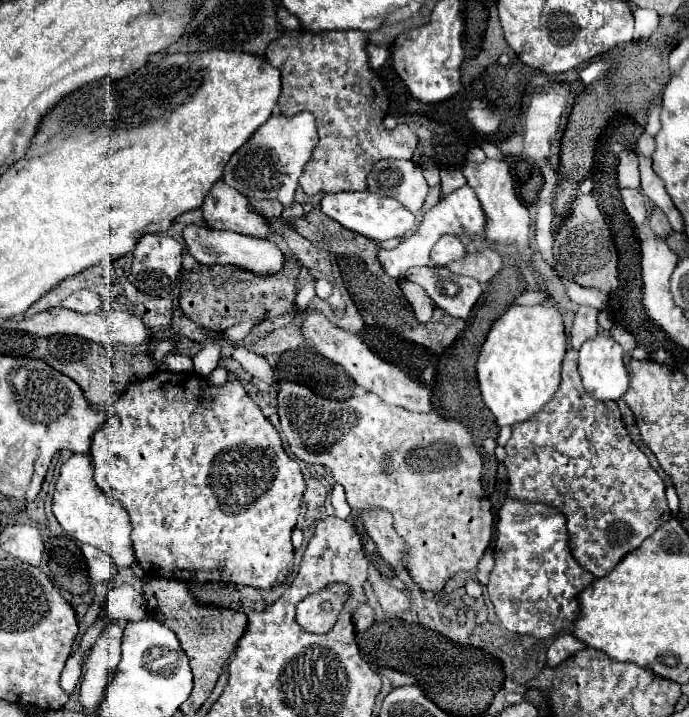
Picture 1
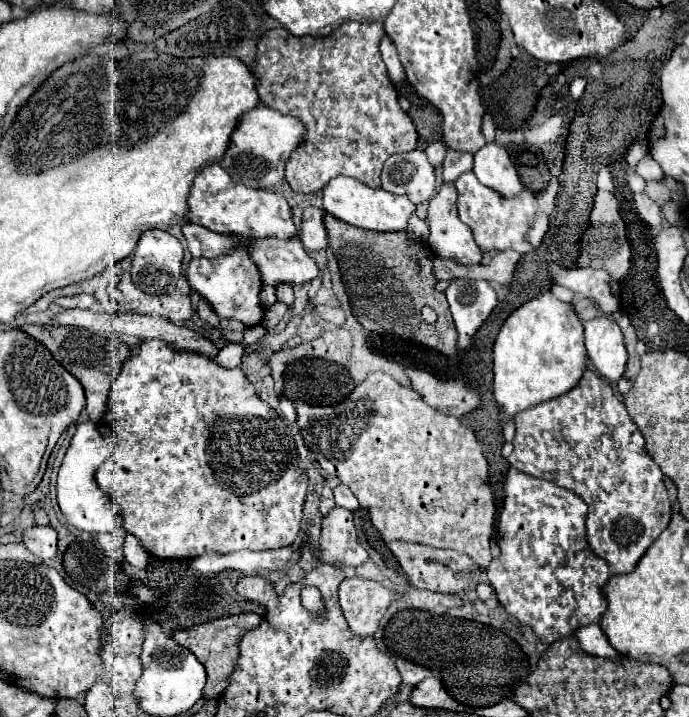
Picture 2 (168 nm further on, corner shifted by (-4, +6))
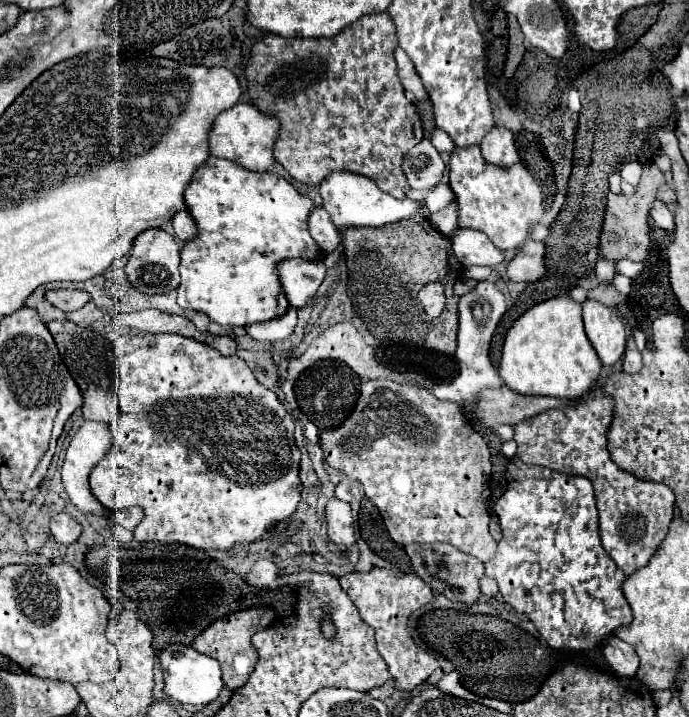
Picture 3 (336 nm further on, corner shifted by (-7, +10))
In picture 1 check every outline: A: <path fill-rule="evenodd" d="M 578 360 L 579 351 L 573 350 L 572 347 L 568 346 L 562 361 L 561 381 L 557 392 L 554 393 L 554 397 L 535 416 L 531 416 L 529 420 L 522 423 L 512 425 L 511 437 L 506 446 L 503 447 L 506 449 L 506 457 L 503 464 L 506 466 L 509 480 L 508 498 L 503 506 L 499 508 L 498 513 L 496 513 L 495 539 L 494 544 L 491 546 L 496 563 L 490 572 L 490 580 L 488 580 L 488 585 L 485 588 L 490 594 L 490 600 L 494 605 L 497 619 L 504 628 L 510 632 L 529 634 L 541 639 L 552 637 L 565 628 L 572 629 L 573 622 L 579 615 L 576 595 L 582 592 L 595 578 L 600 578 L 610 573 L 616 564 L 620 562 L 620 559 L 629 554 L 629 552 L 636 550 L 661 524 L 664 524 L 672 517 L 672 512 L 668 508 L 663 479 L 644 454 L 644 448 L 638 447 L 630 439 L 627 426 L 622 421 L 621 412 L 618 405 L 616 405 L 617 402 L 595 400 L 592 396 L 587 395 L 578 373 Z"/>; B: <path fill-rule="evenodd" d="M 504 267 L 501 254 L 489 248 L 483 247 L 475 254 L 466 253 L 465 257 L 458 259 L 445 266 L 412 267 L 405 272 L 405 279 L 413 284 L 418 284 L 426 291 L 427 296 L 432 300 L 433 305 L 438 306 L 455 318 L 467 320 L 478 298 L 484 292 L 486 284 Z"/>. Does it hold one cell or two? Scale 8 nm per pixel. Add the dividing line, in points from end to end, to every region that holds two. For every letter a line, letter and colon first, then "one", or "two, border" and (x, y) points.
A: two, border (508, 498), (544, 503), (557, 510), (564, 518), (571, 555), (595, 577)
B: two, border (447, 267), (455, 273), (475, 279), (483, 286)

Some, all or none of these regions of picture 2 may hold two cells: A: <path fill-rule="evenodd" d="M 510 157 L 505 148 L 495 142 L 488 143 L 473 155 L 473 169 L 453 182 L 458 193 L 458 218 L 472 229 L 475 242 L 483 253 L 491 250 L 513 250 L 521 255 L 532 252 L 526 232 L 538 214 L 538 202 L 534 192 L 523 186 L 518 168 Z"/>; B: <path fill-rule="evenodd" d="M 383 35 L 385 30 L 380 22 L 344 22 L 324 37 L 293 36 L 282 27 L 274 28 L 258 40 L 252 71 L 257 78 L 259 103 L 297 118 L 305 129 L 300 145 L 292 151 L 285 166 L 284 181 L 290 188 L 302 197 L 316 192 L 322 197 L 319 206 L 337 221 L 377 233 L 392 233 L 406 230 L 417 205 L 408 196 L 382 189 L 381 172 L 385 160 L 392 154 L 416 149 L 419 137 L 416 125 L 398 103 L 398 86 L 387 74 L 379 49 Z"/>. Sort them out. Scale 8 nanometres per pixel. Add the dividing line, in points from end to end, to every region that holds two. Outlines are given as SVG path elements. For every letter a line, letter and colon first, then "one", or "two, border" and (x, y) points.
A: two, border (472, 170), (473, 174), (482, 183), (494, 188), (504, 196), (513, 196), (524, 188)
B: two, border (380, 187), (371, 187), (353, 176), (336, 175), (320, 191), (319, 195)

